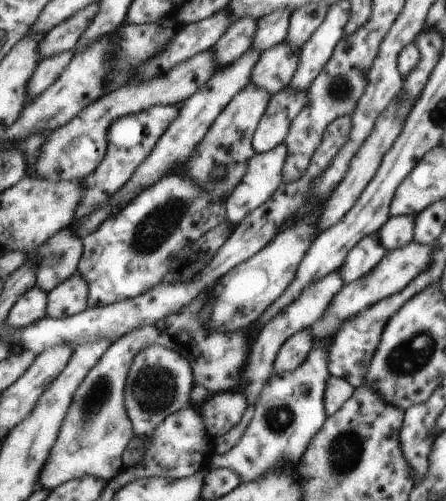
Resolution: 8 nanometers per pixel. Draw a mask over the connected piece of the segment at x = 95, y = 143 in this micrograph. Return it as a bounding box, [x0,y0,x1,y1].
[27,50,220,180]

